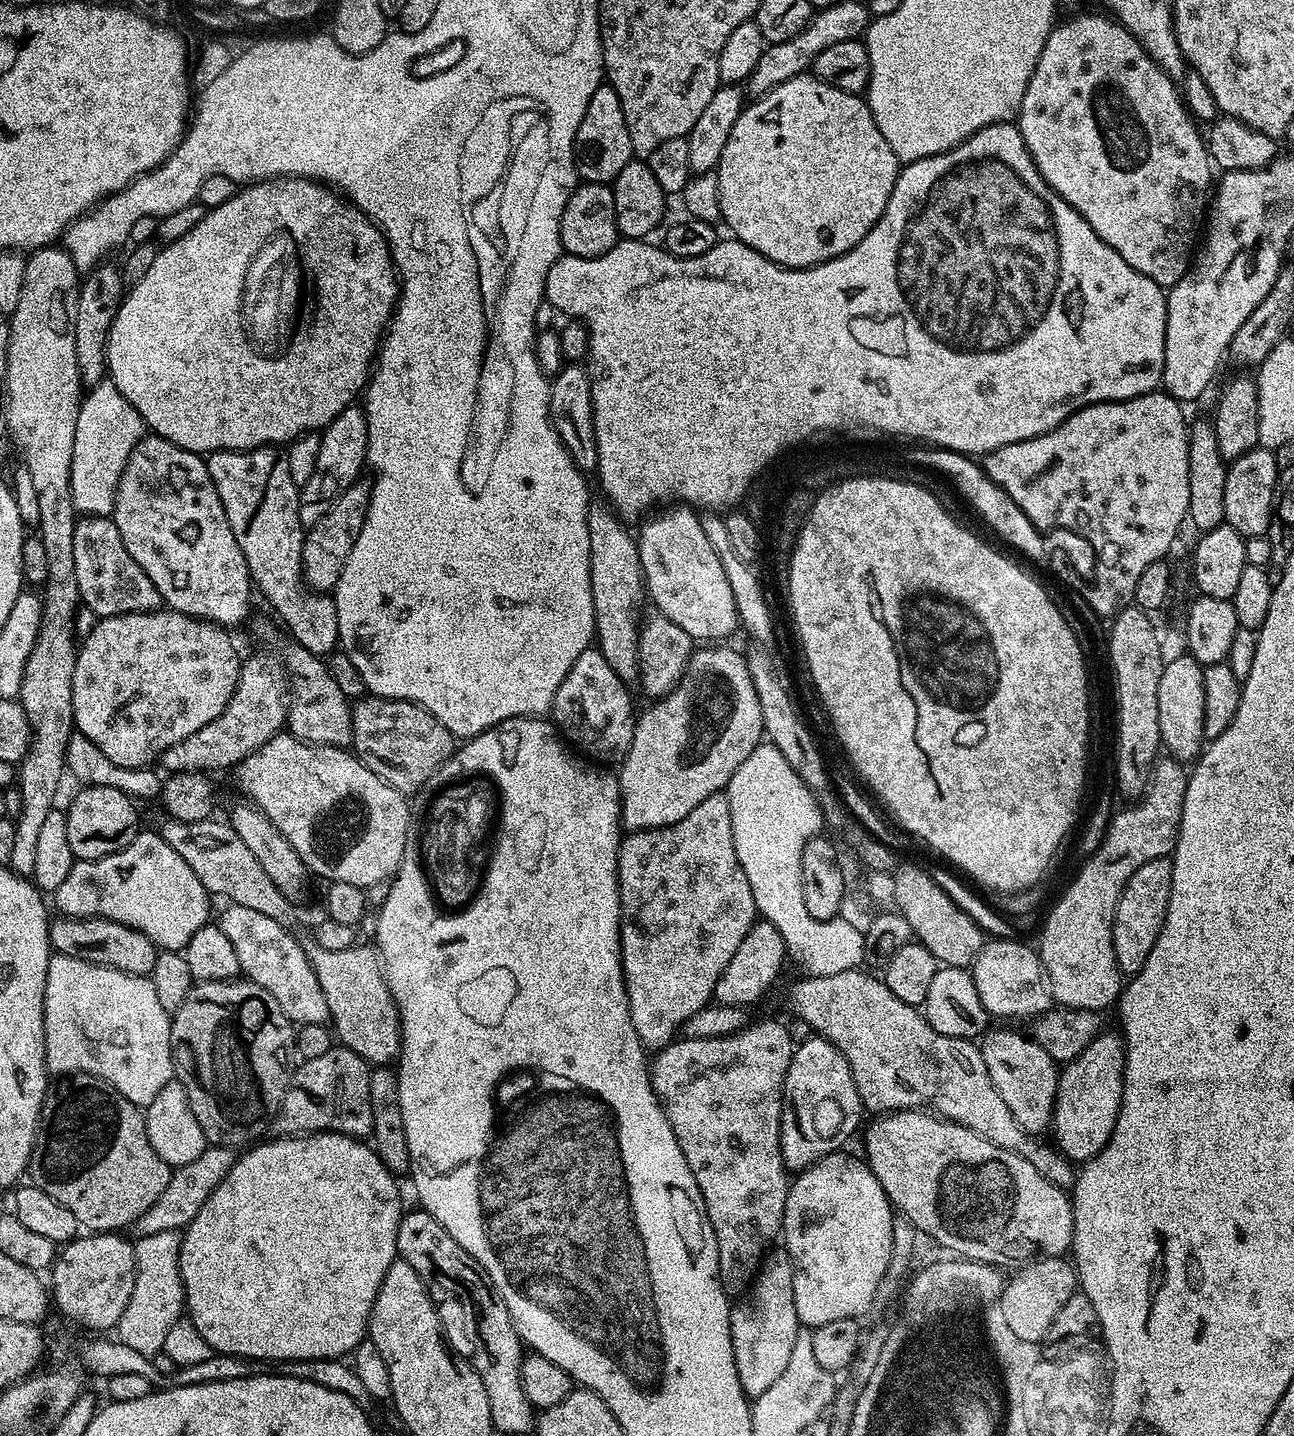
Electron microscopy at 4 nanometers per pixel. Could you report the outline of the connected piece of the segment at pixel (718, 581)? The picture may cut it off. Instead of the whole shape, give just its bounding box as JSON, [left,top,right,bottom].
[638,506,738,641]

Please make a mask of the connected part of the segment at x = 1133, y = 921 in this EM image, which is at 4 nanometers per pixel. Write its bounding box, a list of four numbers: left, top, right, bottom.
[1112,856,1172,974]

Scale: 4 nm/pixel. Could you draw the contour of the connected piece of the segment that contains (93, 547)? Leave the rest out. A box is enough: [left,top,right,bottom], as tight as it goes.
[74,516,162,617]

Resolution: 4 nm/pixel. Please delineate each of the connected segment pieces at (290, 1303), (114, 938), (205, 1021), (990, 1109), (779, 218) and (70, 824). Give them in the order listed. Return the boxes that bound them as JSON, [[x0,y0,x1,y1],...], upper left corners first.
[[180,1132,402,1362],[48,915,158,977],[170,978,297,1149],[792,968,1076,1190],[715,74,901,268],[66,783,142,860]]

